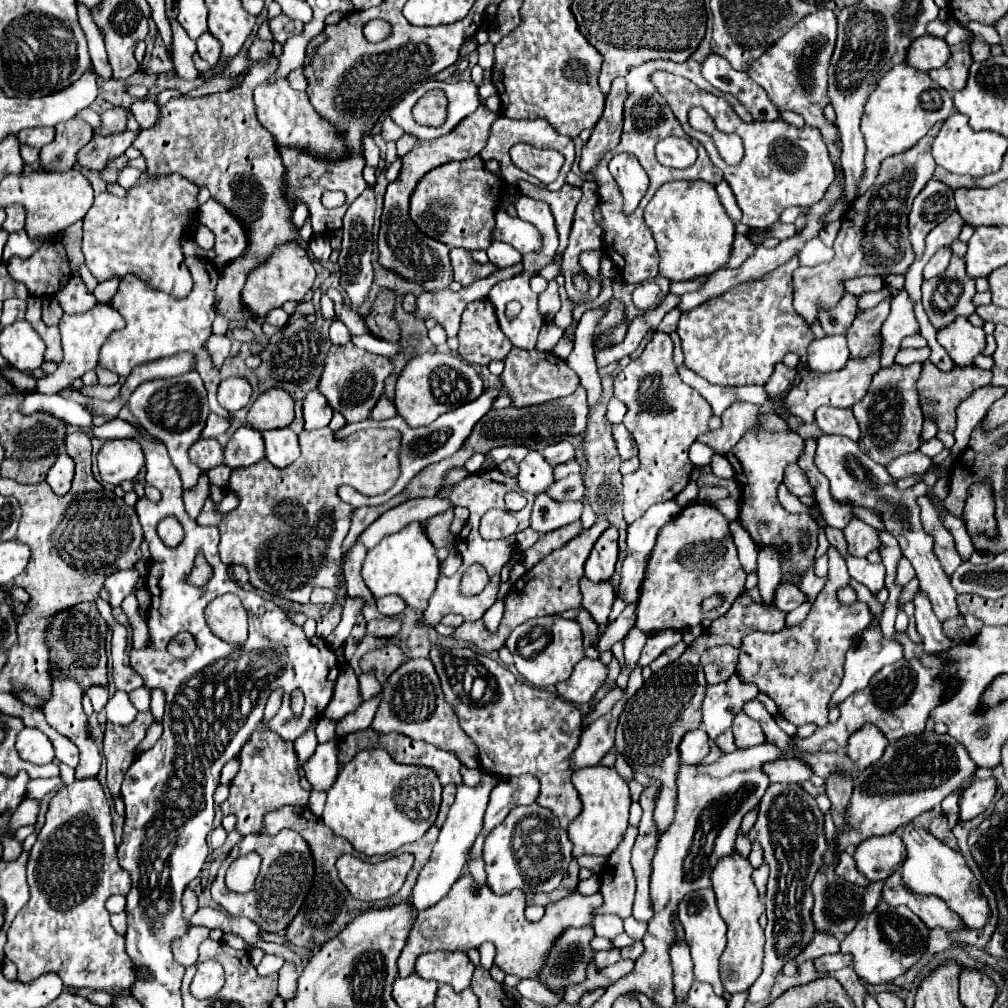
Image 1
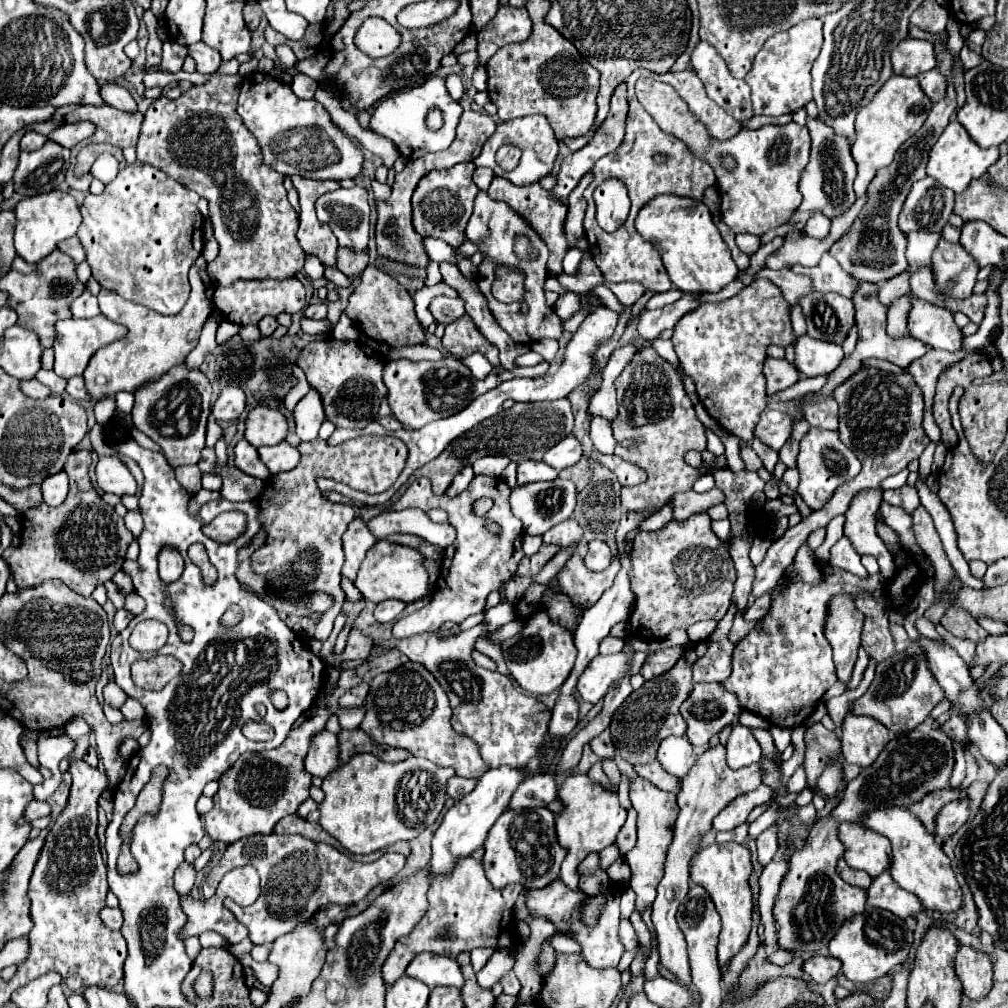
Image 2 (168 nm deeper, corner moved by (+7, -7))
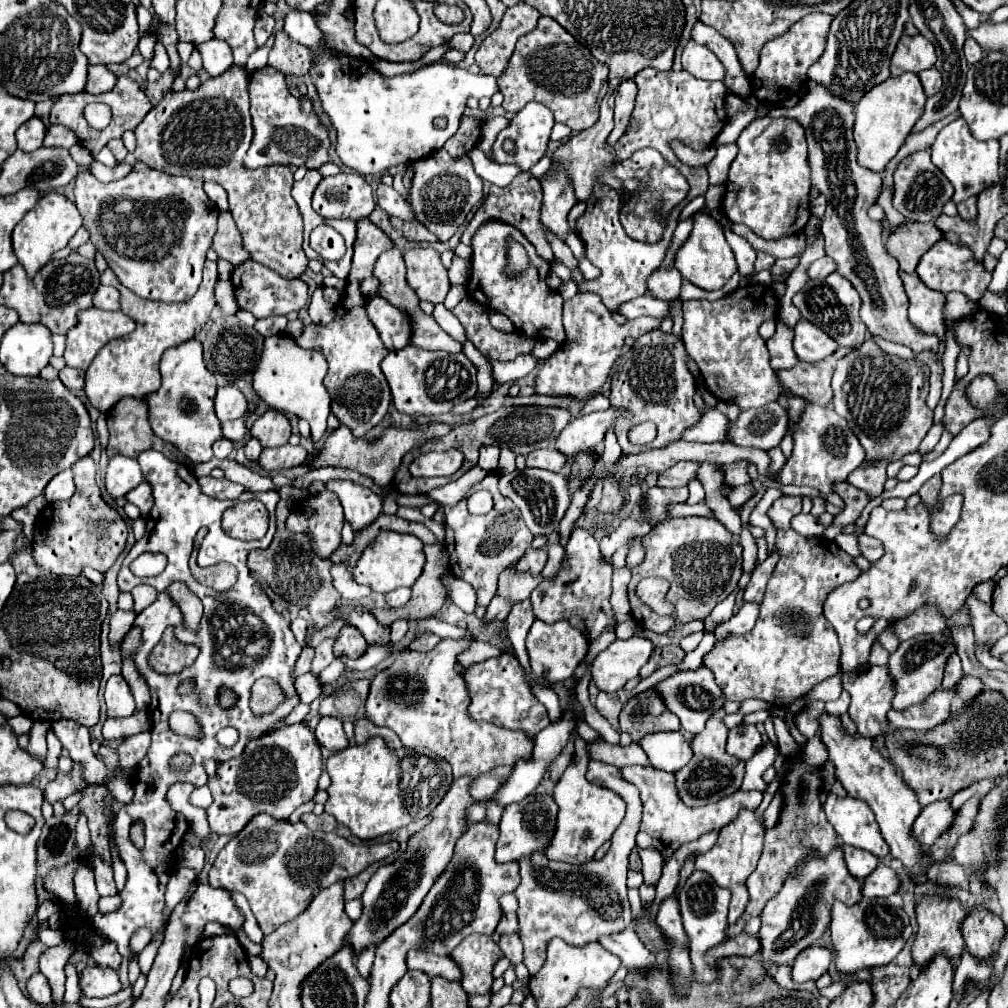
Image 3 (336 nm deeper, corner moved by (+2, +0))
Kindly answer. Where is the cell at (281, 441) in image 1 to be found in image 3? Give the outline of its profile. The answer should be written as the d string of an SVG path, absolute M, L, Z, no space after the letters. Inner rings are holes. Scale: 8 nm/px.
M285 444L277 448L263 448L259 456L259 464L269 472L279 472L279 470L287 470L303 464L305 458L307 458L307 450L303 446Z

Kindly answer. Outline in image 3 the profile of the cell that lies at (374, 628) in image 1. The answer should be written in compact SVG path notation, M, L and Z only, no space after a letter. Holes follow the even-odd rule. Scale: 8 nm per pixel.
M345 626L333 646L335 656L347 656L353 660L365 654L365 650L367 650L367 642L355 626Z

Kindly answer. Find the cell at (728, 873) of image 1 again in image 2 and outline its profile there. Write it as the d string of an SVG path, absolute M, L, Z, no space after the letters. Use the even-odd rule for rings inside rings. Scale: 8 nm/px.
M738 843L708 845L692 857L690 879L696 885L702 885L710 893L710 897L722 917L722 933L720 933L720 943L718 943L718 961L720 963L734 957L748 939L750 913L752 913L752 893L750 893L750 885L748 885L750 873L752 873L750 849L746 845L738 845Z

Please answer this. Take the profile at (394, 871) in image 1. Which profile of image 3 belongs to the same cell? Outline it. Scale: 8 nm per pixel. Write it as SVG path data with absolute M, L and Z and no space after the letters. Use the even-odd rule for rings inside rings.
M259 814L219 852L217 860L213 862L213 866L209 870L209 884L213 888L223 888L229 892L235 890L235 892L243 894L249 900L251 912L257 918L257 924L263 930L263 934L271 934L285 922L291 922L293 918L297 918L301 914L301 910L305 910L309 906L309 902L317 896L317 892L321 888L327 888L327 886L335 884L337 880L353 878L359 872L363 872L367 866L379 862L381 858L393 856L397 850L399 850L399 842L395 842L395 840L389 840L383 844L373 844L373 846L351 844L349 840L337 836L335 832L313 832L301 822L297 822L297 824L291 824L287 820L279 822L279 820L271 818L269 814Z

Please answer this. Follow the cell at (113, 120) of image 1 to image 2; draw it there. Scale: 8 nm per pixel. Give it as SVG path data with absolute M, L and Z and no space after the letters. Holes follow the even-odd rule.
M80 121L80 123L70 123L70 125L60 125L56 127L48 139L66 147L66 149L72 149L76 143L80 143L82 139L86 139L88 135L92 135L96 127L92 127L90 121Z

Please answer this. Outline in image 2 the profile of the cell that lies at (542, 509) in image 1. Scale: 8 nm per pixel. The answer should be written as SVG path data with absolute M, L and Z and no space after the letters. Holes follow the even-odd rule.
M566 519L564 523L558 523L556 527L552 527L552 531L548 531L548 535L542 535L544 543L554 543L560 549L572 547L572 545L580 545L582 541L582 529L574 519Z

